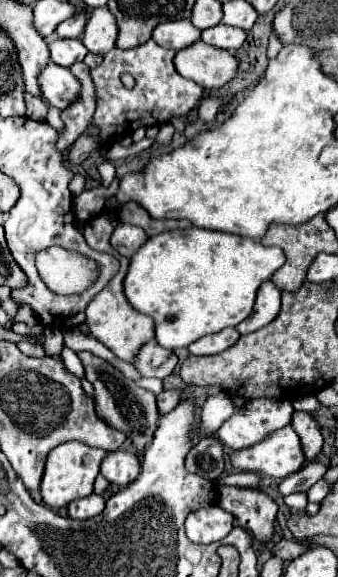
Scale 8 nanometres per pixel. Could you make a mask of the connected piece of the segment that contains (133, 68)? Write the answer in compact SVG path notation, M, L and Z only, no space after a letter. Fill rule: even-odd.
M148 41L134 49L114 47L104 55L104 61L98 67L90 69L90 77L96 89L96 111L92 117L92 127L98 129L98 139L102 145L110 145L118 137L130 135L142 125L162 125L172 117L188 115L198 105L204 89L194 81L178 75L172 63L174 55L176 51L156 45L156 41ZM122 73L130 73L136 79L132 89L122 85Z

